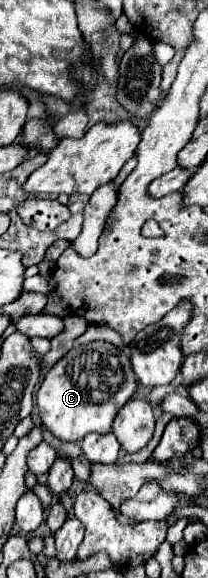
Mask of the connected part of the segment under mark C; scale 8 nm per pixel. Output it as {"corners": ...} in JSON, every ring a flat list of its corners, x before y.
{"corners":[[91,341,87,345,77,345,45,375,37,391,39,417,43,427,49,429,61,441,81,441,85,437,81,441,81,447,89,463,109,465,117,461,121,451,117,437,109,433,111,423,117,411,133,397,135,389,137,379,133,377,127,351,117,349,107,341]]}

